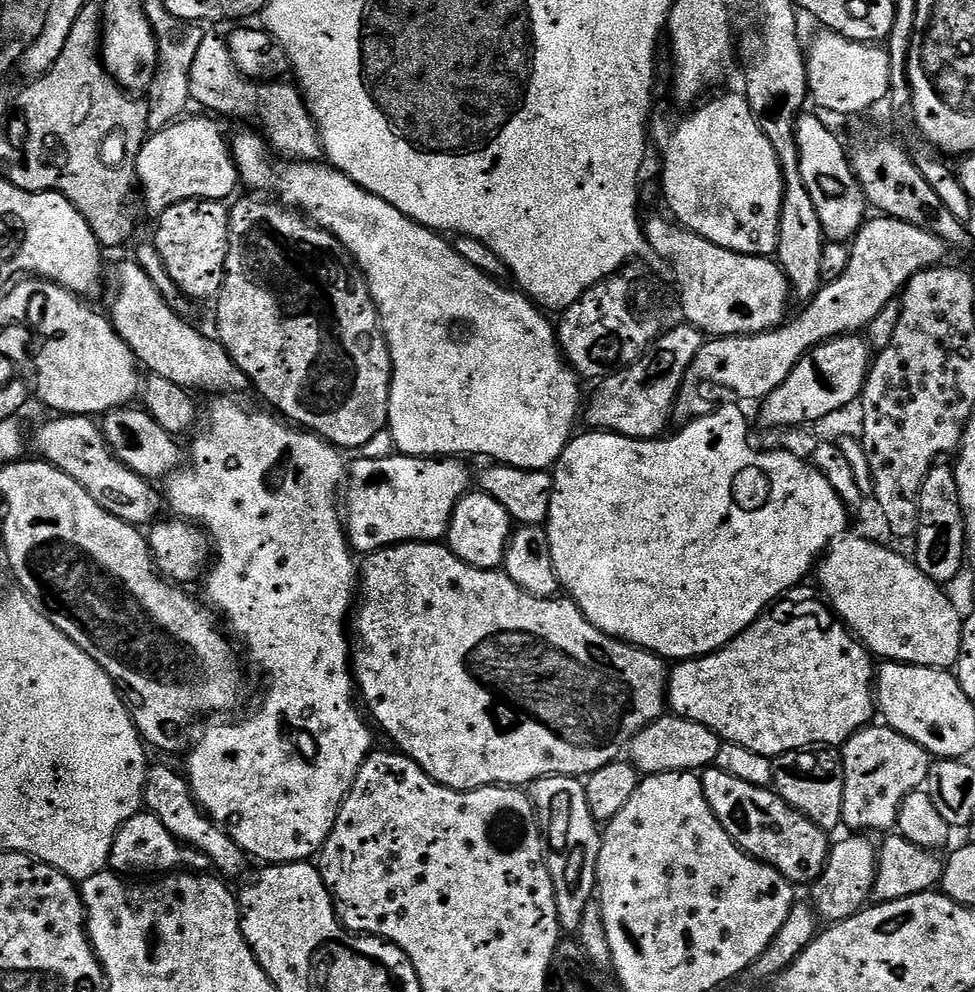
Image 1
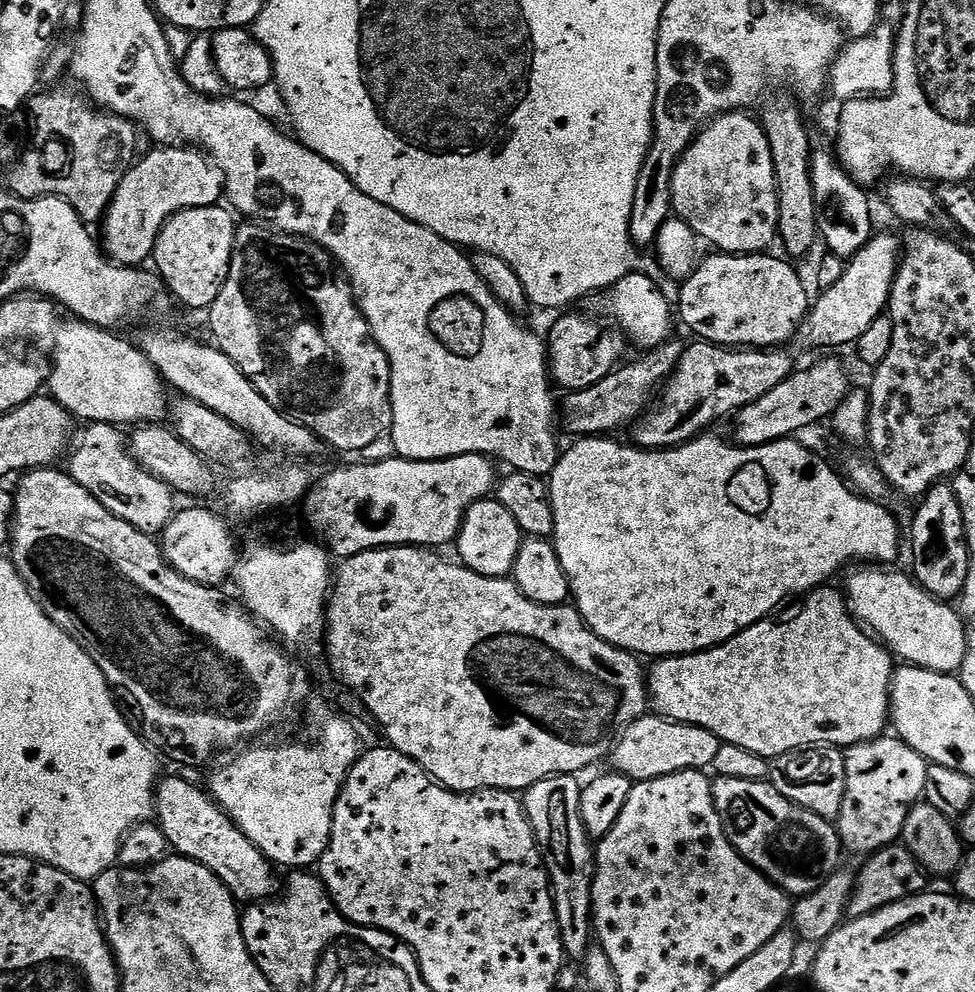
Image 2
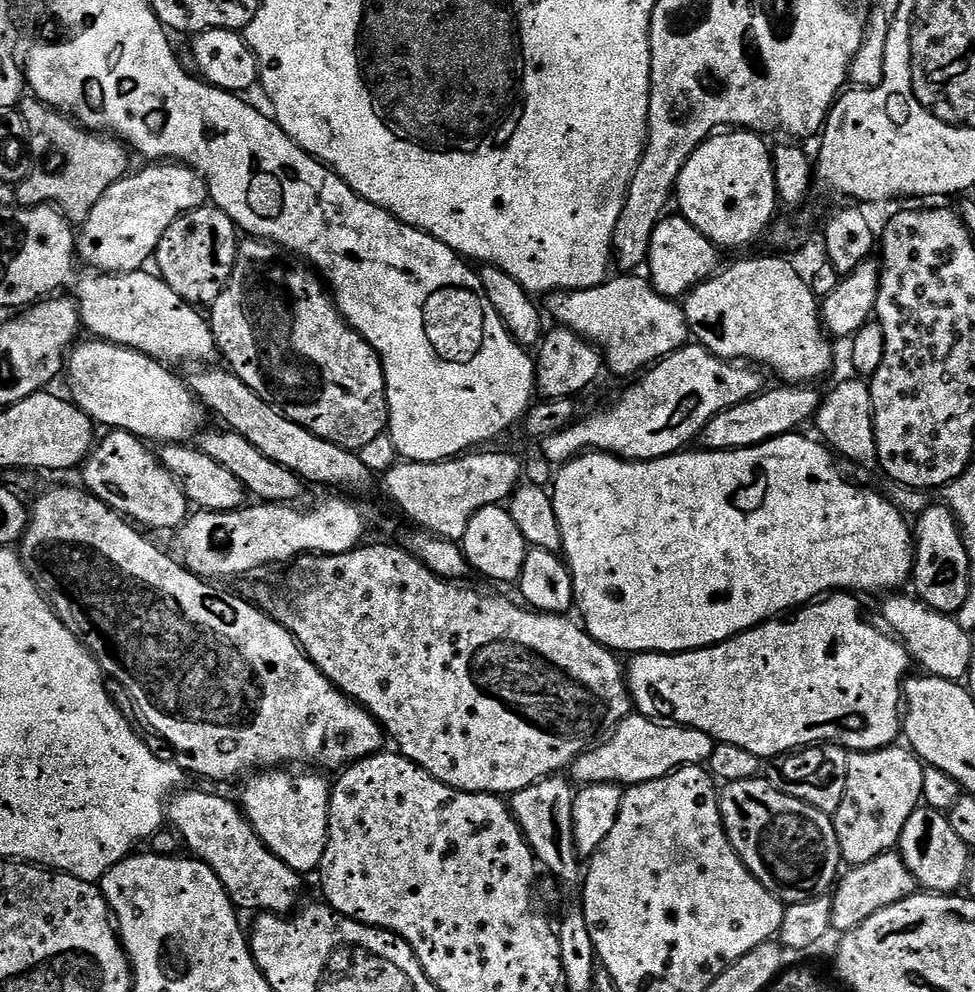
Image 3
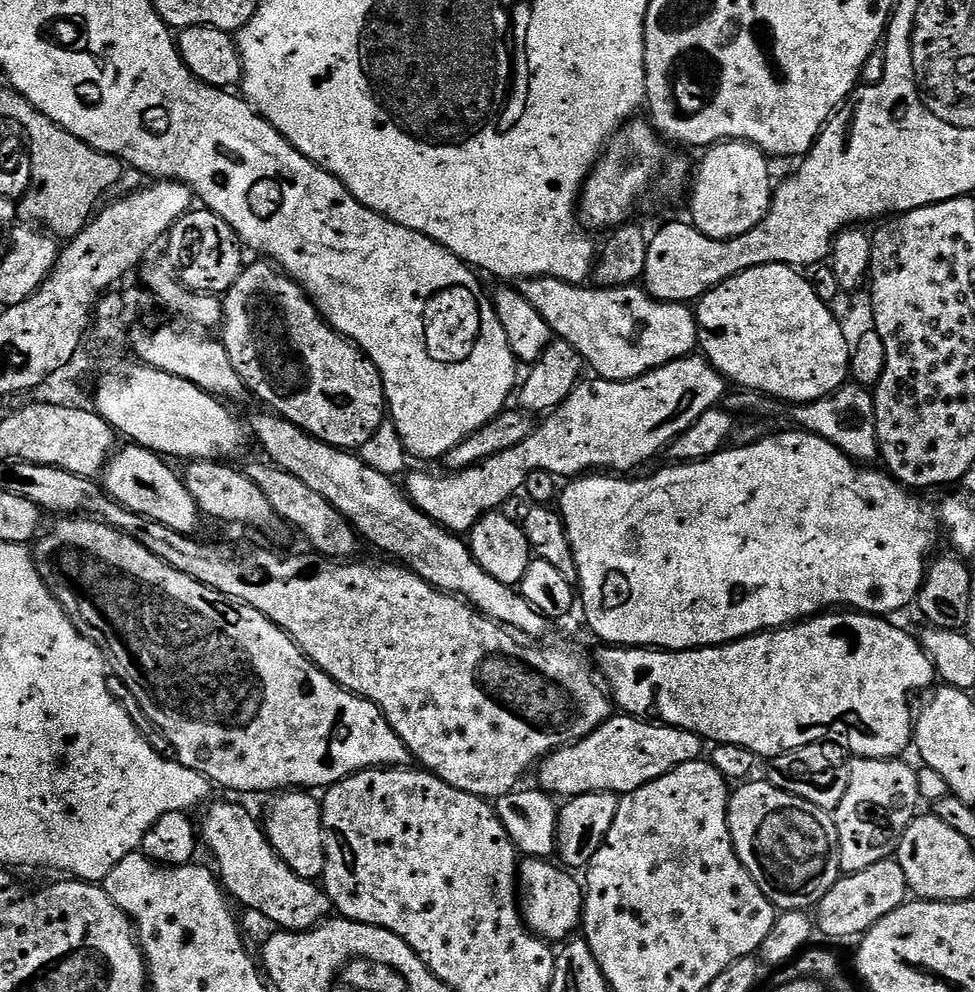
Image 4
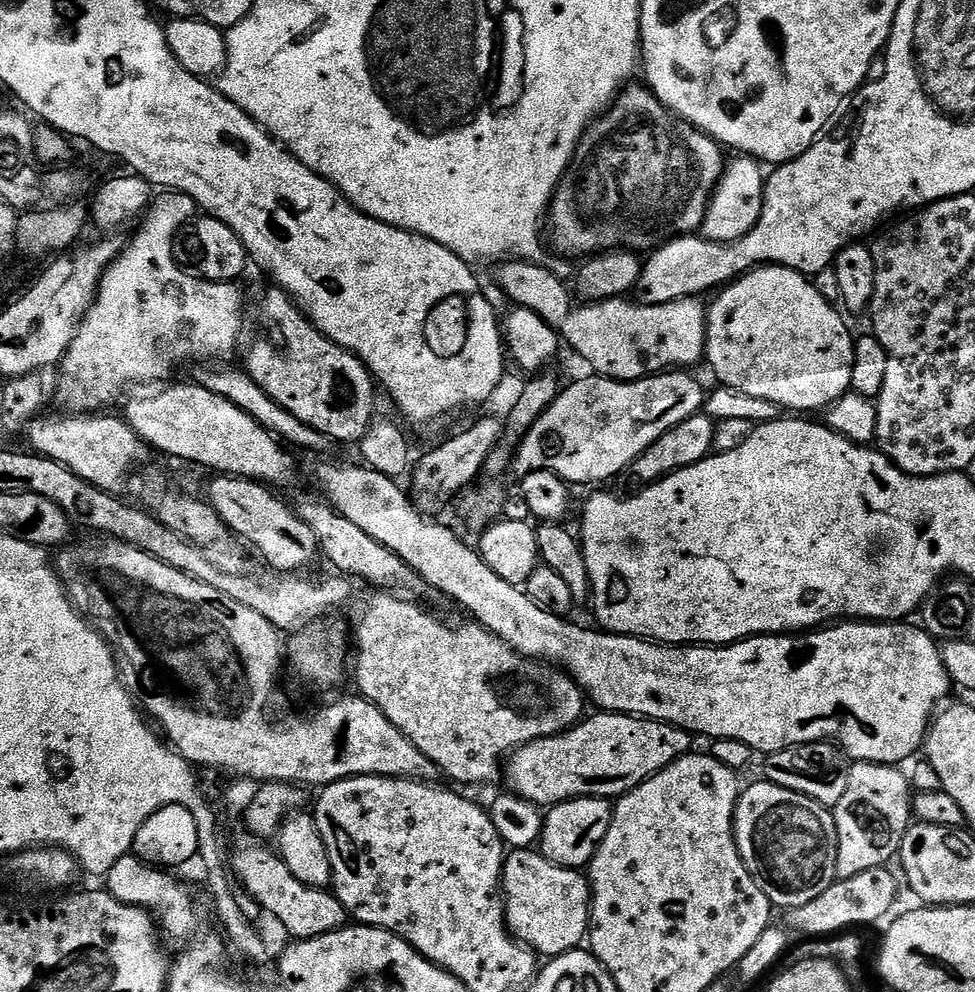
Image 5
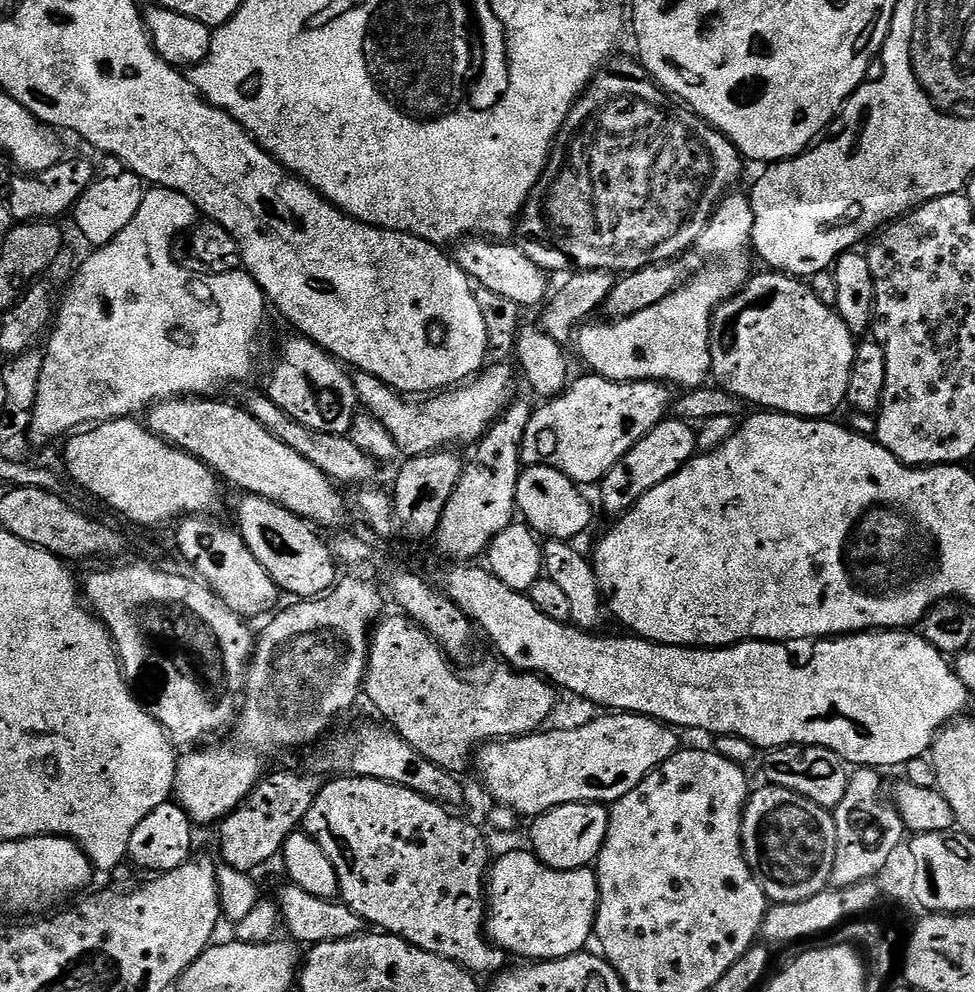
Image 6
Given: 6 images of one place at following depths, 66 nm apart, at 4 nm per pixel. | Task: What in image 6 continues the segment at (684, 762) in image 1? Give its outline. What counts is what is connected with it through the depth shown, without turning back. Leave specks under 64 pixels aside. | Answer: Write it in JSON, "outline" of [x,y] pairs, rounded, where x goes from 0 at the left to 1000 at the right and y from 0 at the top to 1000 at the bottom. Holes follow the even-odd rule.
{"outline":[[[615,720],[604,730],[592,734],[570,734],[567,738],[555,736],[541,742],[527,742],[520,746],[502,748],[486,762],[486,774],[492,777],[496,794],[509,805],[514,815],[522,815],[530,824],[549,825],[565,815],[577,810],[617,810],[627,813],[650,792],[654,792],[679,768],[683,768],[695,757],[694,739],[686,731],[667,722],[651,720]]]}

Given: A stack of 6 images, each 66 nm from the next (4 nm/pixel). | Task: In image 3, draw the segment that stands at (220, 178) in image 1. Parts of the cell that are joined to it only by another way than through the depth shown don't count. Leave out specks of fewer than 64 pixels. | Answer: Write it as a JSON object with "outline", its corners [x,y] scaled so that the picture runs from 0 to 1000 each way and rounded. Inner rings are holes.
{"outline":[[[156,163],[148,168],[152,169],[117,183],[81,231],[80,258],[91,271],[108,276],[145,273],[182,220],[214,205],[213,185],[201,170],[184,163]]]}

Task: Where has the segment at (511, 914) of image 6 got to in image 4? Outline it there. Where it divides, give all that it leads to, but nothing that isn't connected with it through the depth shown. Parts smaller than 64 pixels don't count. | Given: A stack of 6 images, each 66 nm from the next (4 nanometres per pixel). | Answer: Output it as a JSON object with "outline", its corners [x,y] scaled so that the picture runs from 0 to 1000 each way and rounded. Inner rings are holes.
{"outline":[[[537,865],[531,871],[531,910],[533,922],[545,940],[556,948],[578,950],[596,934],[599,925],[599,895],[586,878],[562,865]]]}

